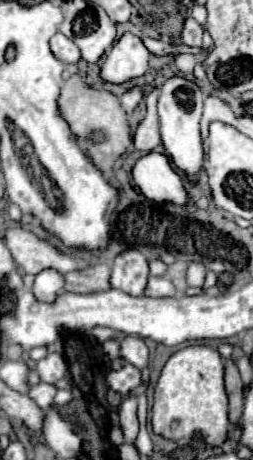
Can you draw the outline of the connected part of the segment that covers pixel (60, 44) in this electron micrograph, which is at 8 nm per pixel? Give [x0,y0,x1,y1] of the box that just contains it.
[51,32,81,64]

